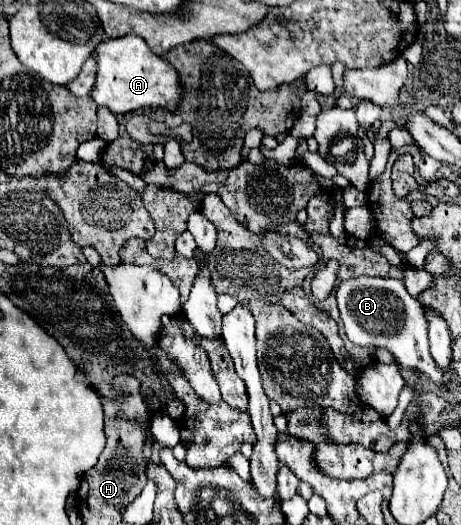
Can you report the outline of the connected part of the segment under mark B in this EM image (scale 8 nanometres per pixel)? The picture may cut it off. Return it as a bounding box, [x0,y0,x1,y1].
[336,276,440,386]

